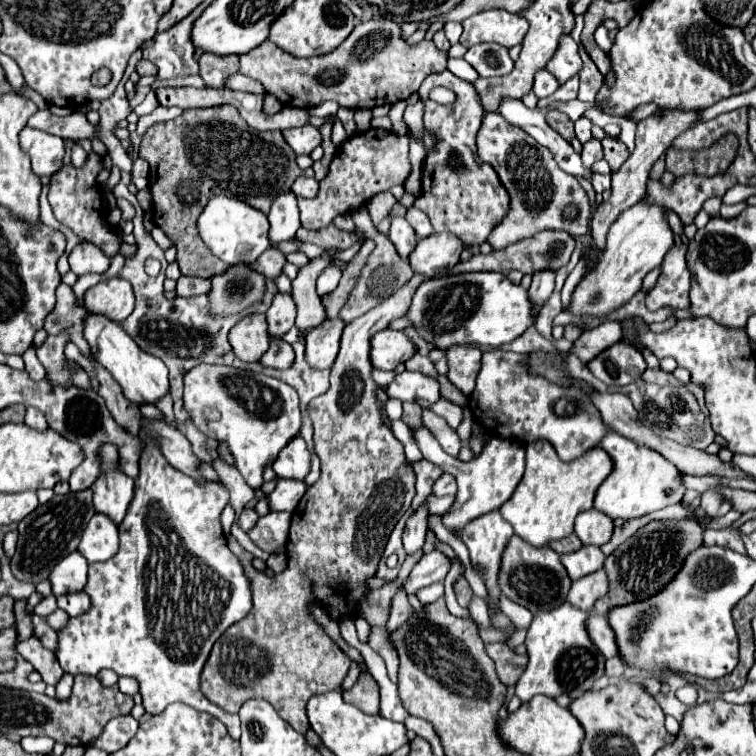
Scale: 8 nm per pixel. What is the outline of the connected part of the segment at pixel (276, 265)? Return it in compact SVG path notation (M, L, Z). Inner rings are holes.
M270 247L254 263L250 264L250 269L274 280L281 274L284 265L287 263L284 257L286 255L282 252Z

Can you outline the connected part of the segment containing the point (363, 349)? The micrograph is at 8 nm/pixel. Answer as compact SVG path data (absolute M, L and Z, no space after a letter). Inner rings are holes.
M414 275L404 287L394 291L388 299L384 299L378 307L370 309L362 317L354 319L346 325L340 353L330 373L330 389L328 393L314 399L308 407L310 419L314 423L314 451L322 463L320 479L304 493L298 503L288 537L288 567L284 573L268 579L260 571L252 567L252 555L240 547L240 543L228 535L228 549L242 561L244 573L250 579L252 589L252 611L234 623L234 627L226 629L226 635L214 643L212 653L202 671L202 693L214 703L220 705L228 713L236 713L244 701L248 699L266 699L278 711L278 715L288 721L298 733L306 733L308 717L304 717L304 707L312 695L322 695L340 687L342 679L350 669L350 657L338 649L338 645L324 633L324 629L310 617L306 611L308 603L320 603L326 611L334 613L336 619L344 619L356 613L358 601L366 595L366 579L374 577L376 567L380 563L386 539L394 529L394 523L410 509L410 503L416 495L414 491L414 473L408 463L402 443L392 435L388 425L384 423L380 401L374 391L378 385L372 381L372 363L370 363L370 341L372 337L386 329L394 319L406 315L414 289L428 281L428 275Z

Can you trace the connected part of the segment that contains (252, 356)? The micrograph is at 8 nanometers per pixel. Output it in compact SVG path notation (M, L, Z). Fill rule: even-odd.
M264 313L246 315L230 329L230 345L242 361L260 361L260 357L268 351L268 325Z

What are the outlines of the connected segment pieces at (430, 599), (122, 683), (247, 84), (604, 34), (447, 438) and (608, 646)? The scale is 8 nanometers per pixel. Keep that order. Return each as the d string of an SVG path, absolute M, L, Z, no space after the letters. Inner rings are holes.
M438 582L422 588L422 591L418 591L416 597L418 597L418 601L420 601L422 605L428 605L428 603L434 603L434 601L436 601L438 597L442 597L442 595L444 595L444 584Z
M120 677L120 679L118 679L118 689L120 689L124 695L136 695L136 693L138 693L138 683L136 683L136 679Z
M236 73L236 75L230 75L226 79L226 85L228 89L234 89L234 91L244 91L244 93L256 93L256 95L264 95L262 91L262 85L258 85L254 79L242 75L242 73Z
M604 25L596 29L596 43L598 43L598 47L604 49L604 51L610 51L610 47L612 47L612 39L610 39L608 29L606 29Z
M422 409L422 425L430 429L446 453L457 457L460 451L460 439L456 430L452 429L444 419L440 419L430 409Z
M592 613L592 615L588 617L588 631L590 631L590 639L594 639L594 645L602 651L602 655L604 655L606 659L620 655L618 645L616 645L614 631L612 631L610 623L606 621L606 617Z

